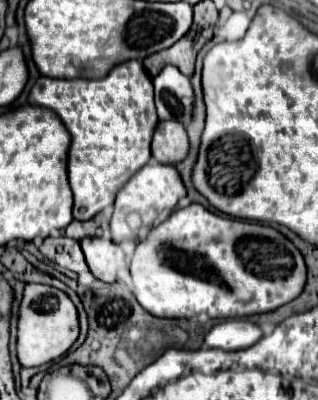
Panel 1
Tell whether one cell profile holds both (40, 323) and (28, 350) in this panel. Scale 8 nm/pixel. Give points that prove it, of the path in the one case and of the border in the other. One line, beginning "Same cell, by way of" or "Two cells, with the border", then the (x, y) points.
Same cell, by way of (33, 337)

